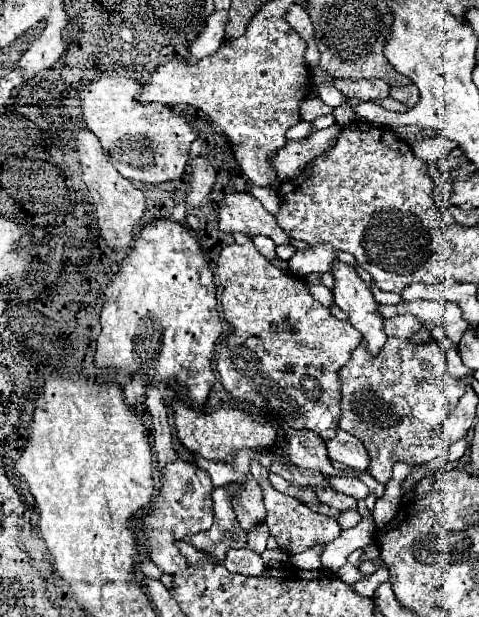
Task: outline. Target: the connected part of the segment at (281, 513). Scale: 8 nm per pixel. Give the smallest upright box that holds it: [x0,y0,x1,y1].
[251,461,341,555]

